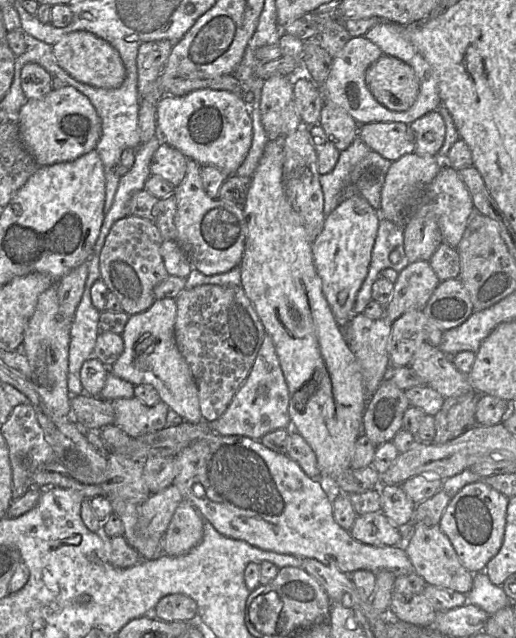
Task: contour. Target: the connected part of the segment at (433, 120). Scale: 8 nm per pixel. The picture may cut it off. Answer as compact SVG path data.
M431 111L410 125L414 137L414 152L421 156L437 156L445 139L445 123L438 111Z

